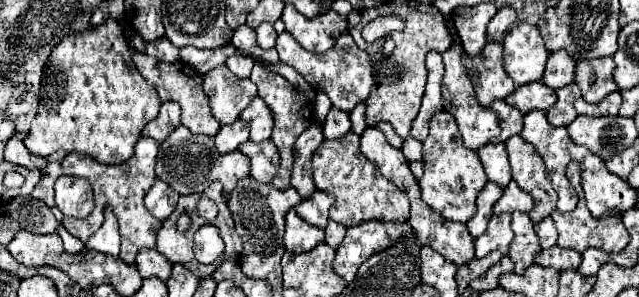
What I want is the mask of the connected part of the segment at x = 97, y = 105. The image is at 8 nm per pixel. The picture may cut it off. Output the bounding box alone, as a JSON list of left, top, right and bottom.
[25,19,159,165]

